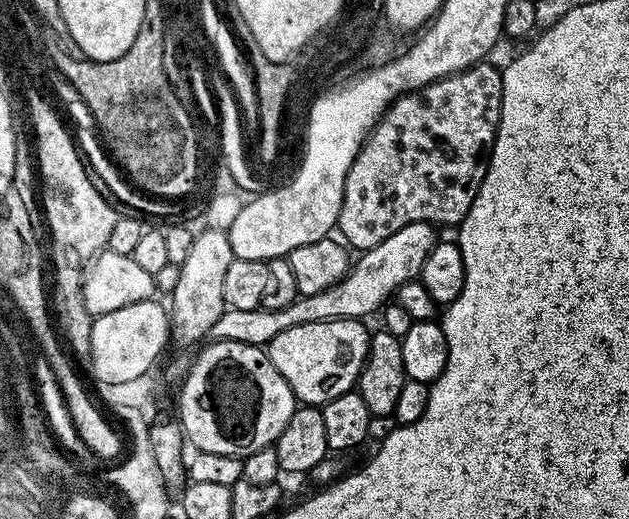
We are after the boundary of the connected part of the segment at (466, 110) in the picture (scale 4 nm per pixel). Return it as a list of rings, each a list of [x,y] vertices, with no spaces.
[[[483,60],[458,74],[441,78],[427,86],[421,86],[420,89],[412,90],[409,94],[400,95],[382,114],[382,118],[373,130],[366,135],[366,141],[363,142],[356,160],[352,160],[352,168],[348,168],[348,176],[344,180],[344,198],[340,204],[340,216],[336,227],[337,233],[342,233],[341,241],[351,251],[361,252],[376,248],[376,244],[388,240],[388,236],[392,236],[392,232],[400,232],[400,228],[404,228],[404,224],[429,222],[438,228],[441,226],[457,227],[468,216],[468,212],[472,208],[472,200],[476,200],[476,192],[480,192],[480,184],[484,184],[484,176],[490,167],[490,149],[494,147],[494,141],[498,135],[501,115],[502,70],[494,67],[490,60]]]

